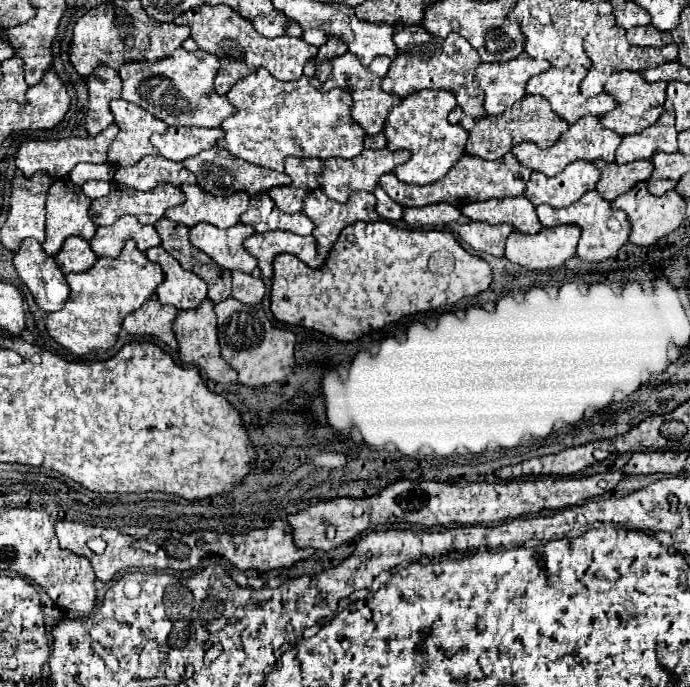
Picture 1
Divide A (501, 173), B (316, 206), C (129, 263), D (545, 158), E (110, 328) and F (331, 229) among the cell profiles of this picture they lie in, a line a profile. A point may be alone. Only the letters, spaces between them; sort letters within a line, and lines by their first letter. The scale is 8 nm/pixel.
A
B F
C E
D

